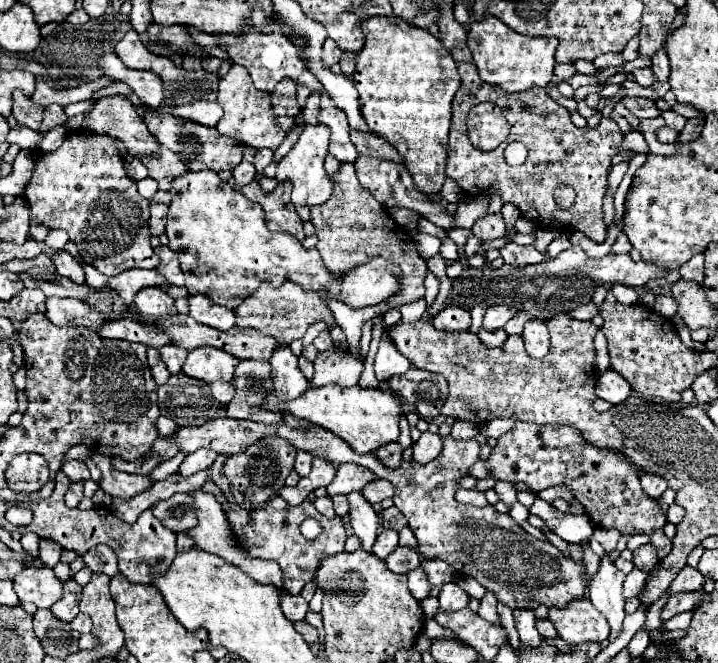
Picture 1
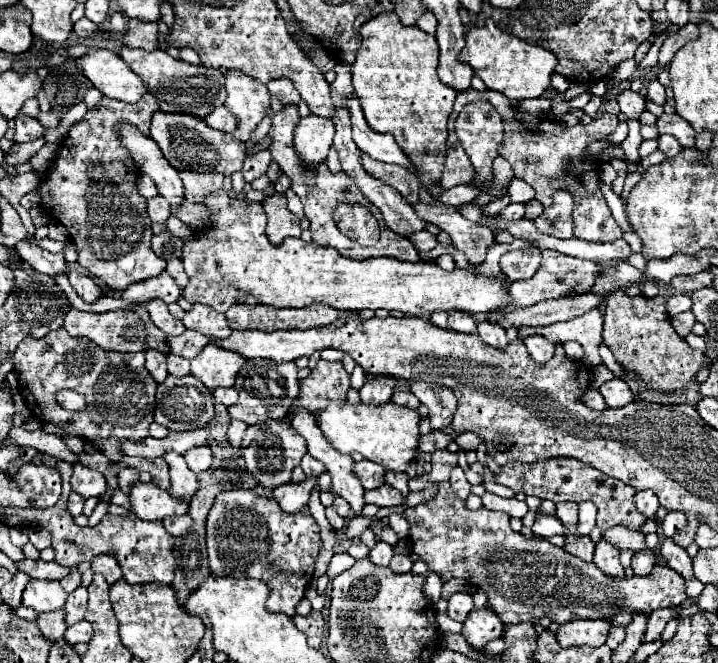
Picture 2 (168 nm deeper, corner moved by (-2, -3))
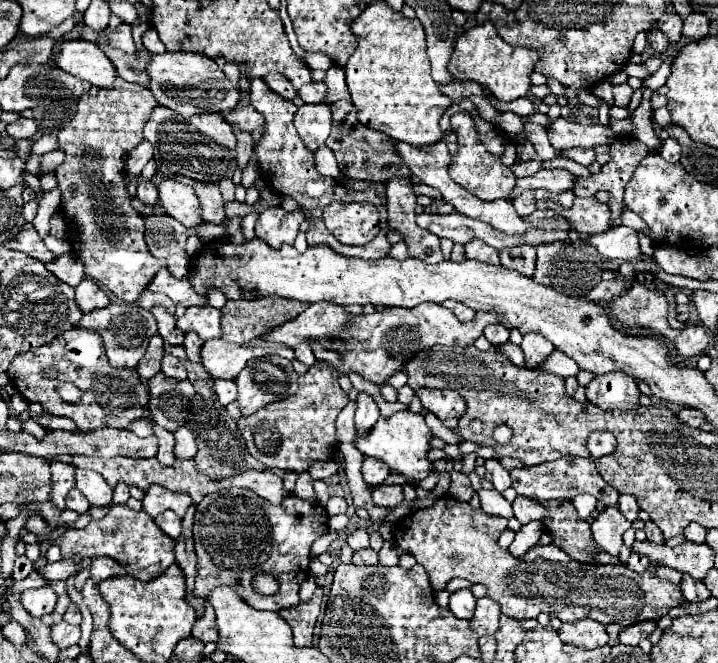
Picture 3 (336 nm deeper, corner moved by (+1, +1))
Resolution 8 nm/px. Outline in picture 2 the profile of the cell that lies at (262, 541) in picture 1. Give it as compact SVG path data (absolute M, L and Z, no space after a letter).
M229 490L217 494L207 516L207 552L211 572L265 580L271 588L267 610L293 616L297 602L313 580L315 560L323 548L315 518L303 510L287 514L275 500L255 496L253 490Z

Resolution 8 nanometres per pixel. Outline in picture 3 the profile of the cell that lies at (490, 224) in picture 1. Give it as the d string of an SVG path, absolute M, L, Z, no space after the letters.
M532 190L522 192L520 196L514 198L512 204L514 204L518 216L530 216L530 214L536 210L536 198L534 198L534 192L532 192Z

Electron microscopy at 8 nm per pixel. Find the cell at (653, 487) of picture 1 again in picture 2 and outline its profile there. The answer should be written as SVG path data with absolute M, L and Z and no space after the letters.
M639 490L635 494L635 504L637 504L637 510L641 510L649 518L653 518L655 512L659 510L659 498L651 490Z

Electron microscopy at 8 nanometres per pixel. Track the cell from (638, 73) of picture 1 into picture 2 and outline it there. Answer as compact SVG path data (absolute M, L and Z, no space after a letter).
M655 78L655 80L649 80L647 82L647 98L657 102L657 104L665 104L665 88L661 86L661 82Z

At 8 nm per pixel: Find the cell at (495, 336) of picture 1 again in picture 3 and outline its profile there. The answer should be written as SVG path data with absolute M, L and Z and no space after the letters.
M488 324L488 326L484 328L484 336L486 336L494 346L500 346L500 344L504 344L504 342L508 340L510 330L502 328L502 324Z

